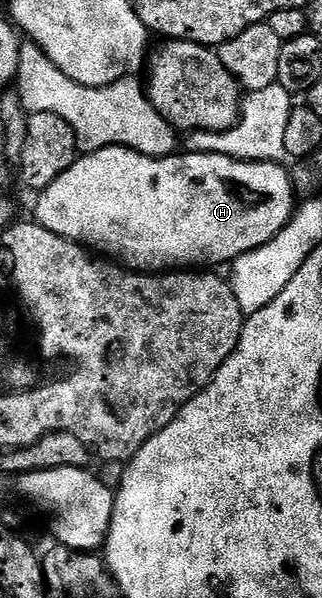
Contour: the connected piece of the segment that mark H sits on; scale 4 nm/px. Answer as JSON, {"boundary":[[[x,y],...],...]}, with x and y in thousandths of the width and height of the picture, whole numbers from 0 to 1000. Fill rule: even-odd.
{"boundary":[[[314,247],[304,254],[255,259],[208,286],[183,291],[183,298],[171,298],[171,304],[158,304],[158,311],[124,316],[118,328],[127,329],[115,334],[112,373],[158,385],[158,391],[183,391],[196,398],[227,401],[255,415],[286,418],[317,430],[348,431],[360,440],[410,453],[500,458],[516,452],[587,452],[602,445],[637,452],[652,445],[674,445],[661,441],[702,440],[699,443],[708,443],[755,425],[842,405],[842,398],[854,398],[854,391],[866,391],[866,385],[879,385],[879,378],[891,378],[891,371],[907,365],[916,353],[916,329],[894,279],[832,268],[724,268],[714,261],[683,261],[652,254],[578,253],[575,261],[562,259],[447,261],[401,247]]]}

